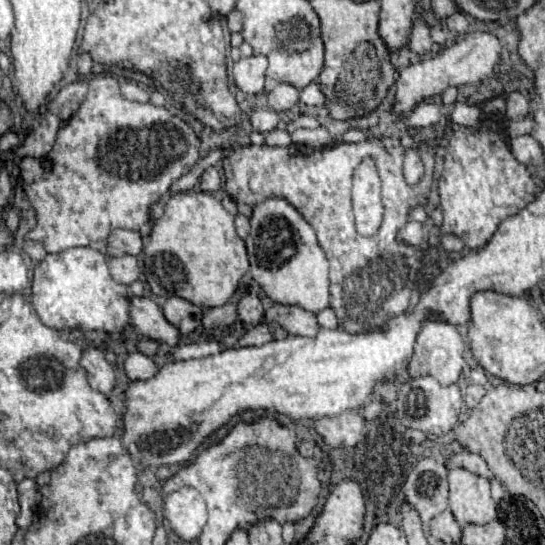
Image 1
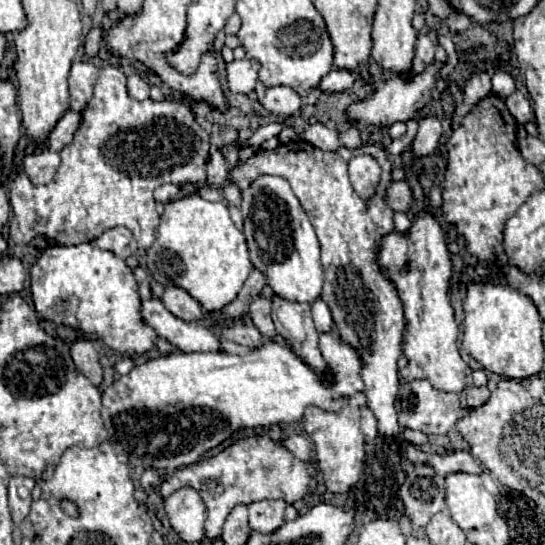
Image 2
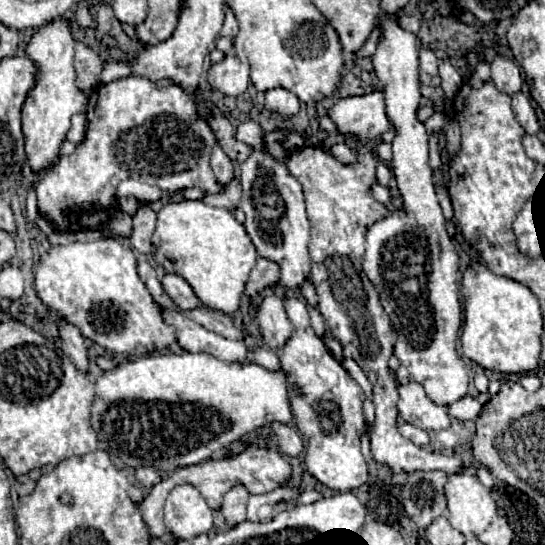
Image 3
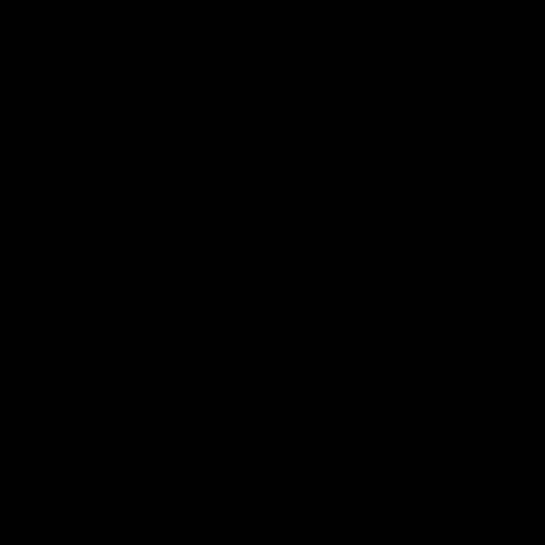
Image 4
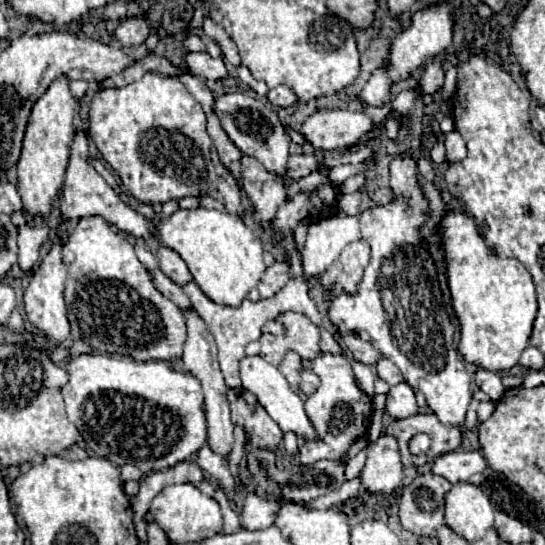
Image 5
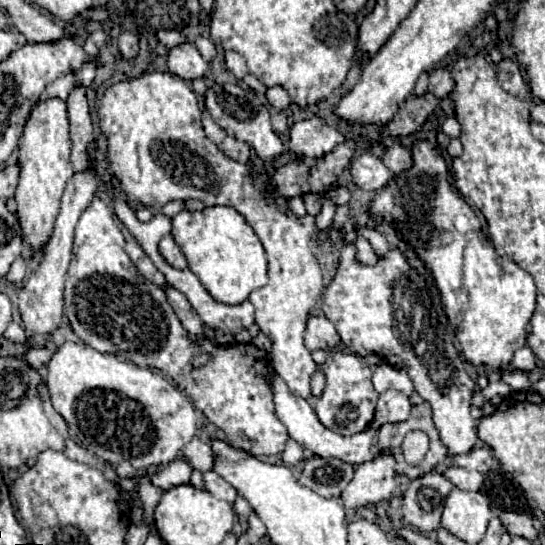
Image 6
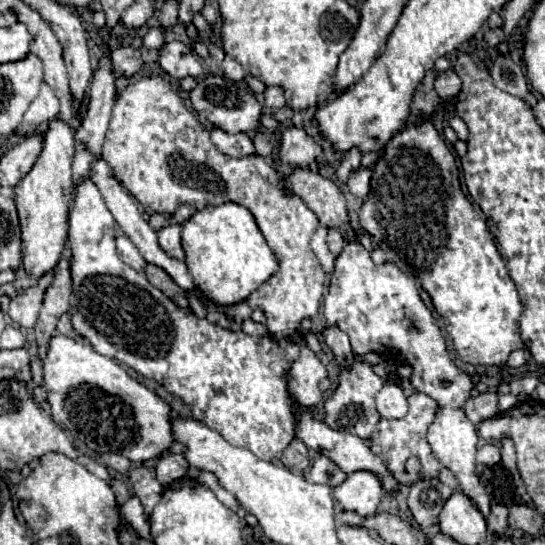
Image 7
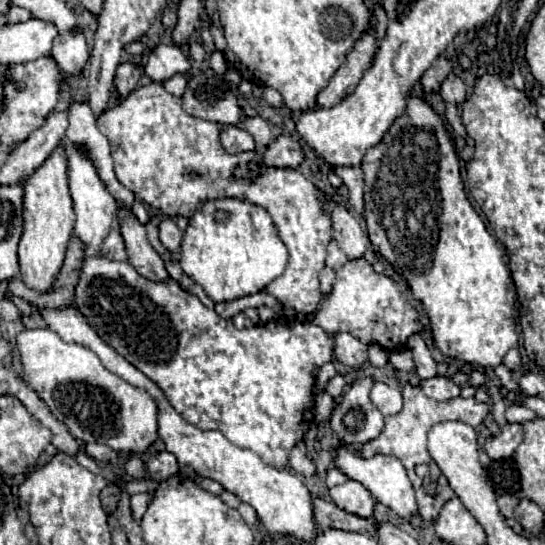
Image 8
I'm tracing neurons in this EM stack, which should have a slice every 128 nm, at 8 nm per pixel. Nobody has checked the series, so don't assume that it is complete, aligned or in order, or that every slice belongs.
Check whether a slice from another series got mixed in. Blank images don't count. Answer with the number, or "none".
none

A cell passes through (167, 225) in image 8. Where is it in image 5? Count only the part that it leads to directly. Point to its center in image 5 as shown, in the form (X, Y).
(172, 265)

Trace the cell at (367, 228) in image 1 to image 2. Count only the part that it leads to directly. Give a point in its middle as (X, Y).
(364, 171)

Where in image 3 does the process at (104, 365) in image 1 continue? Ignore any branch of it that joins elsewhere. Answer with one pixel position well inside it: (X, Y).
(71, 342)

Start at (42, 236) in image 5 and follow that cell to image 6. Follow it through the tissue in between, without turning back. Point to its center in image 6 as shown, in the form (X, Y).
(18, 270)

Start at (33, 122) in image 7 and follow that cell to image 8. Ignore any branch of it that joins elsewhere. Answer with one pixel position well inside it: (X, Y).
(32, 89)

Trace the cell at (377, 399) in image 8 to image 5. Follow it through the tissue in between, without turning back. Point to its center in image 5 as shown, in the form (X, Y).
(401, 404)

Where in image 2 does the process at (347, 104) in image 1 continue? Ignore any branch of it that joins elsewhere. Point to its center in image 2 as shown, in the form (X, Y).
(348, 17)

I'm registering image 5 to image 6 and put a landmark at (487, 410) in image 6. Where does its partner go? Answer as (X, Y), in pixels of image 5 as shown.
(487, 410)

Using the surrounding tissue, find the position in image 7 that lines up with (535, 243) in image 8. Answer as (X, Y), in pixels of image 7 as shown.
(535, 243)

